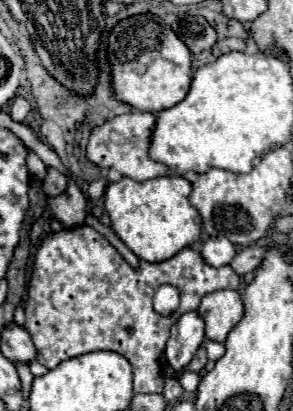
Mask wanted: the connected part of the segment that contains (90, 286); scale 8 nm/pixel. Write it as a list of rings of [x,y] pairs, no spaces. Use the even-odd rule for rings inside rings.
[[[82,224],[78,228],[68,228],[60,232],[52,232],[44,236],[36,248],[34,254],[34,266],[28,282],[28,302],[26,302],[26,322],[24,328],[30,332],[32,342],[36,346],[36,360],[44,364],[46,368],[56,368],[62,360],[96,352],[96,350],[112,350],[122,354],[134,374],[134,392],[162,392],[164,388],[164,376],[160,372],[158,356],[164,352],[164,346],[168,342],[168,332],[172,324],[184,314],[198,308],[200,298],[222,290],[222,288],[240,288],[240,276],[230,266],[208,266],[200,254],[192,248],[180,250],[176,256],[164,260],[164,262],[144,262],[136,268],[132,268],[118,252],[108,244],[108,240],[98,234],[94,228]],[[172,284],[180,290],[180,306],[170,316],[160,316],[152,308],[152,296],[158,286]]]

